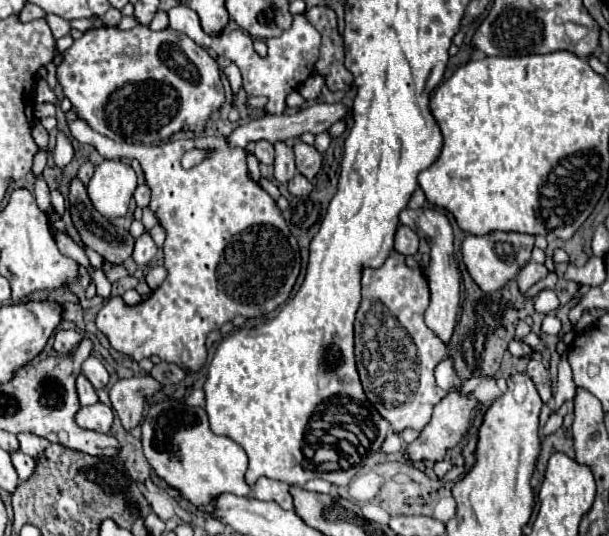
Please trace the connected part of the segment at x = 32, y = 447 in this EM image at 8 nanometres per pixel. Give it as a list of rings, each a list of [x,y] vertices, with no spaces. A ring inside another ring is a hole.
[[[19,433],[17,435],[19,443],[21,443],[21,451],[35,457],[41,449],[43,449],[43,441],[37,437],[37,435],[31,435],[31,433]]]

